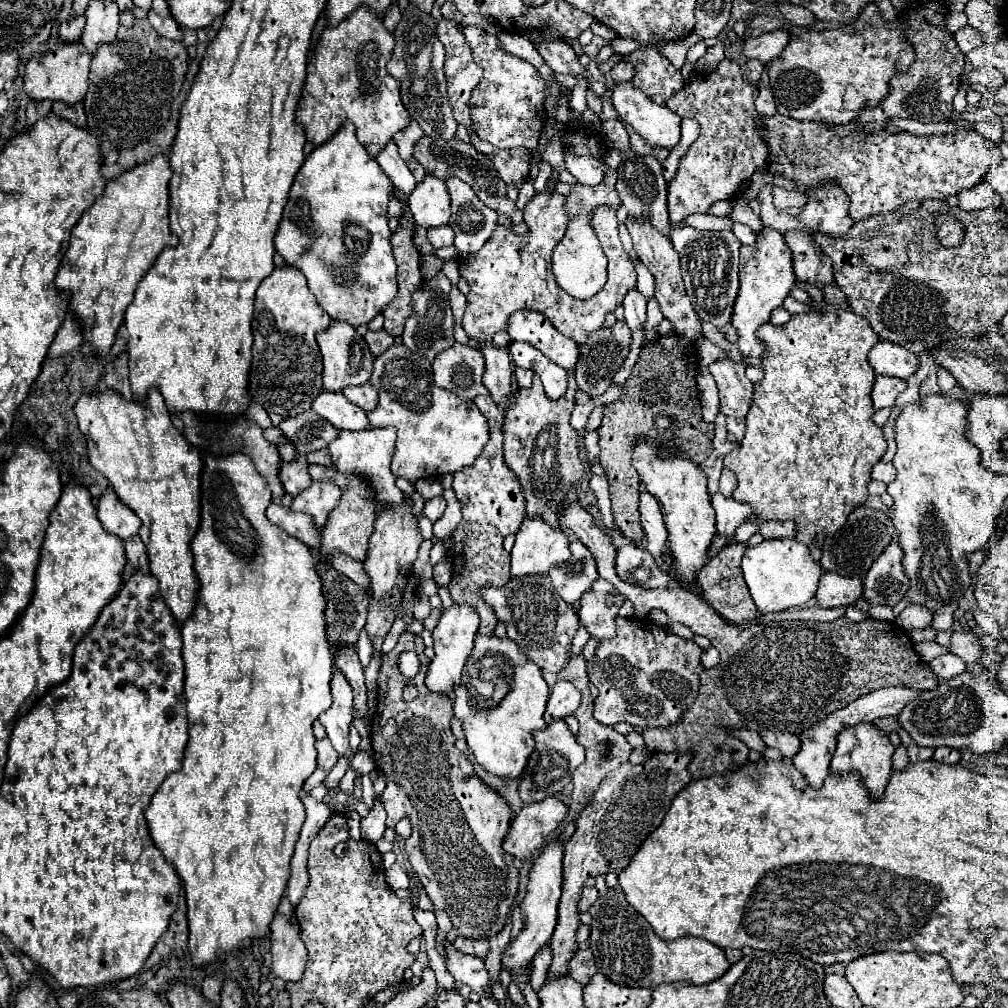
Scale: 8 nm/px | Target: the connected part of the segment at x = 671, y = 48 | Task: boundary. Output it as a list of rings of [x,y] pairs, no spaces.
[[[693,32],[693,34],[685,36],[683,40],[667,42],[665,46],[661,46],[661,48],[659,48],[659,54],[661,54],[663,58],[667,58],[675,68],[681,68],[681,66],[685,64],[687,48],[689,48],[689,46],[693,46],[693,44],[697,44],[699,40],[701,40],[701,38],[699,38],[699,36],[695,36],[695,32]]]

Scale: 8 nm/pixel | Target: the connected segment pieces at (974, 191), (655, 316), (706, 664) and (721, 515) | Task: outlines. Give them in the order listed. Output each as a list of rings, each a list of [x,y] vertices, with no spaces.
[[[981,180],[971,190],[959,192],[959,208],[961,210],[983,210],[983,208],[1001,208],[1001,196],[991,188],[989,182]]]
[[[651,298],[651,300],[649,300],[649,306],[647,306],[647,322],[645,322],[645,326],[647,326],[647,340],[645,340],[645,342],[651,342],[651,340],[657,338],[655,326],[657,326],[661,320],[663,320],[663,314],[661,314],[661,310],[659,310],[659,304],[657,304],[655,298]]]
[[[709,646],[705,652],[703,652],[703,656],[701,656],[701,666],[707,670],[707,668],[713,668],[713,666],[717,666],[719,664],[719,652],[713,648],[713,646]]]
[[[721,492],[711,496],[711,504],[713,504],[715,514],[717,514],[717,532],[725,538],[733,536],[735,528],[755,514],[755,510],[749,504],[735,502],[733,498],[723,496]]]

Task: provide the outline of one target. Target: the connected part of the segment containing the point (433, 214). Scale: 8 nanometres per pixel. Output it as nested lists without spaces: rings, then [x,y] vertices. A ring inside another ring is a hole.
[[[427,174],[411,192],[409,208],[417,226],[445,226],[451,216],[445,182]]]

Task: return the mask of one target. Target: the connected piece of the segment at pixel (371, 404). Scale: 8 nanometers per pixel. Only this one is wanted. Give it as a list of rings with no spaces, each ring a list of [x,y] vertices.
[[[363,384],[363,386],[351,386],[351,388],[343,388],[343,394],[349,402],[357,404],[361,410],[371,412],[377,406],[377,390],[371,388],[371,384]]]

